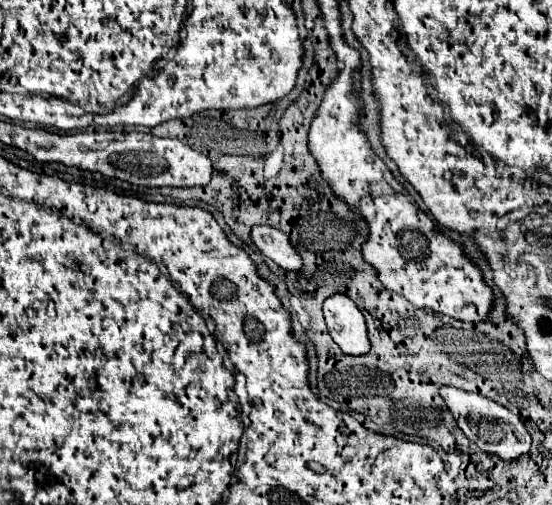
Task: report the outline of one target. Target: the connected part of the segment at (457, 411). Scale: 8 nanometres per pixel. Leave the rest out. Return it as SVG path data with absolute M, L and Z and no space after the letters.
M444 387L444 389L440 389L440 395L444 397L448 409L456 417L458 427L464 431L464 435L470 441L474 441L482 451L486 451L490 455L498 455L506 463L516 463L518 457L522 457L530 451L532 437L526 431L524 423L520 421L518 415L514 415L500 403L496 403L488 397L482 397L478 393L468 393L468 391L462 391L456 387Z

